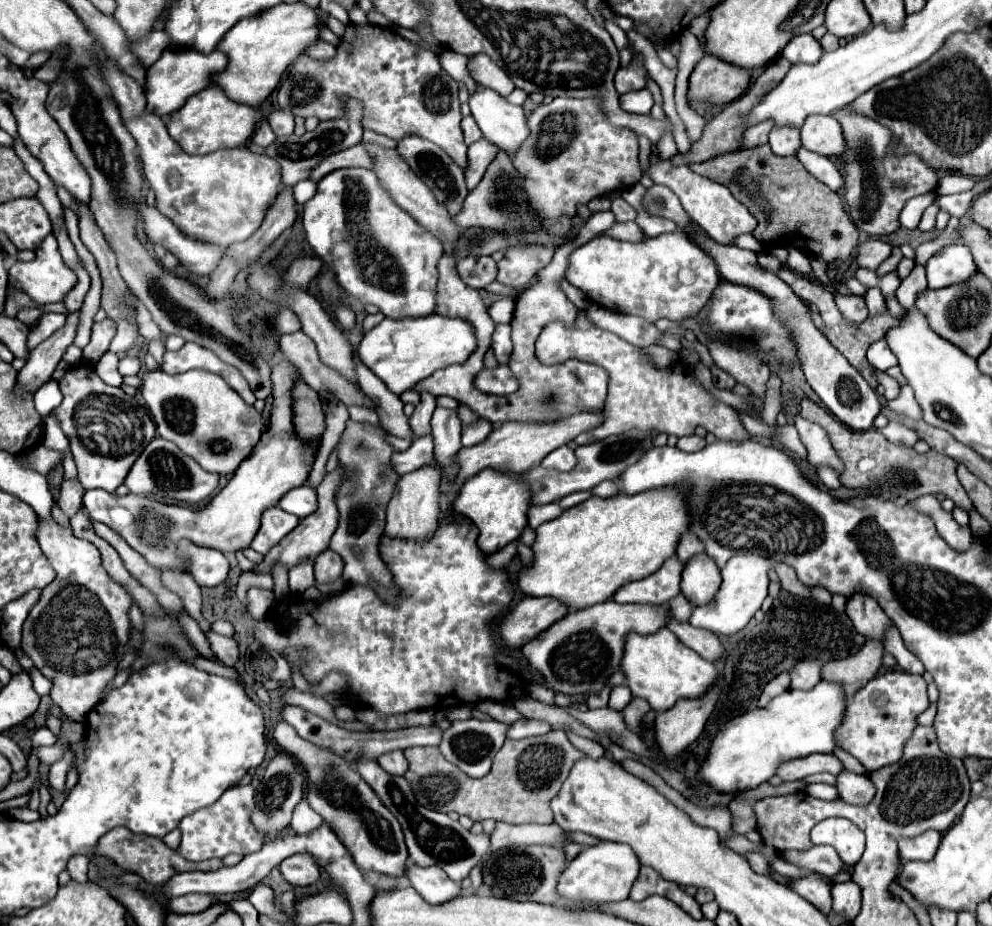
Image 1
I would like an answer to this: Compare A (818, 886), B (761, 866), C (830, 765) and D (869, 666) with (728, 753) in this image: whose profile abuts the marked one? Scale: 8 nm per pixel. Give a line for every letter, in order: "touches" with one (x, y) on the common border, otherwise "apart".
A: apart
B: apart
C: touches (801, 757)
D: touches (839, 687)

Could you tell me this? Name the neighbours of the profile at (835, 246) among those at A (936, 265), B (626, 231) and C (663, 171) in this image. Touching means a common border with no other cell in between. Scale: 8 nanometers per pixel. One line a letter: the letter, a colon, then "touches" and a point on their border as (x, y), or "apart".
A: apart
B: apart
C: touches (729, 191)

